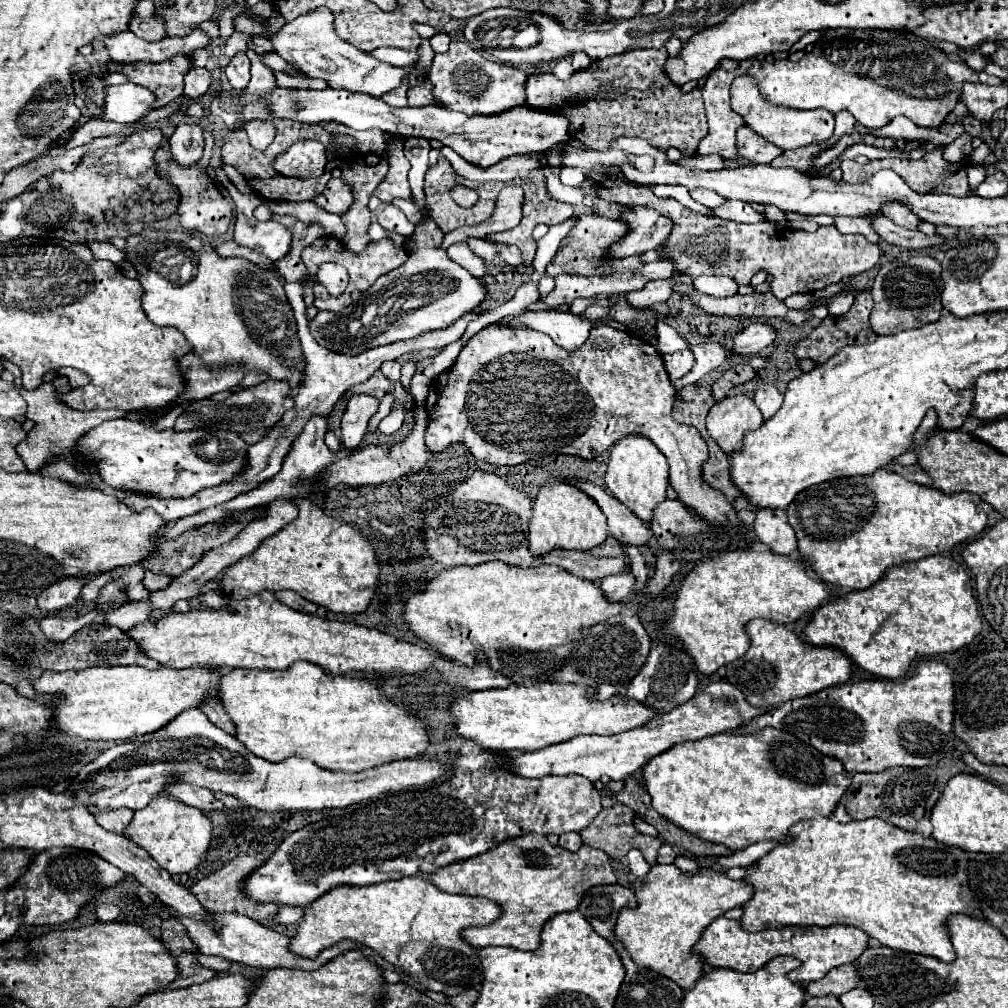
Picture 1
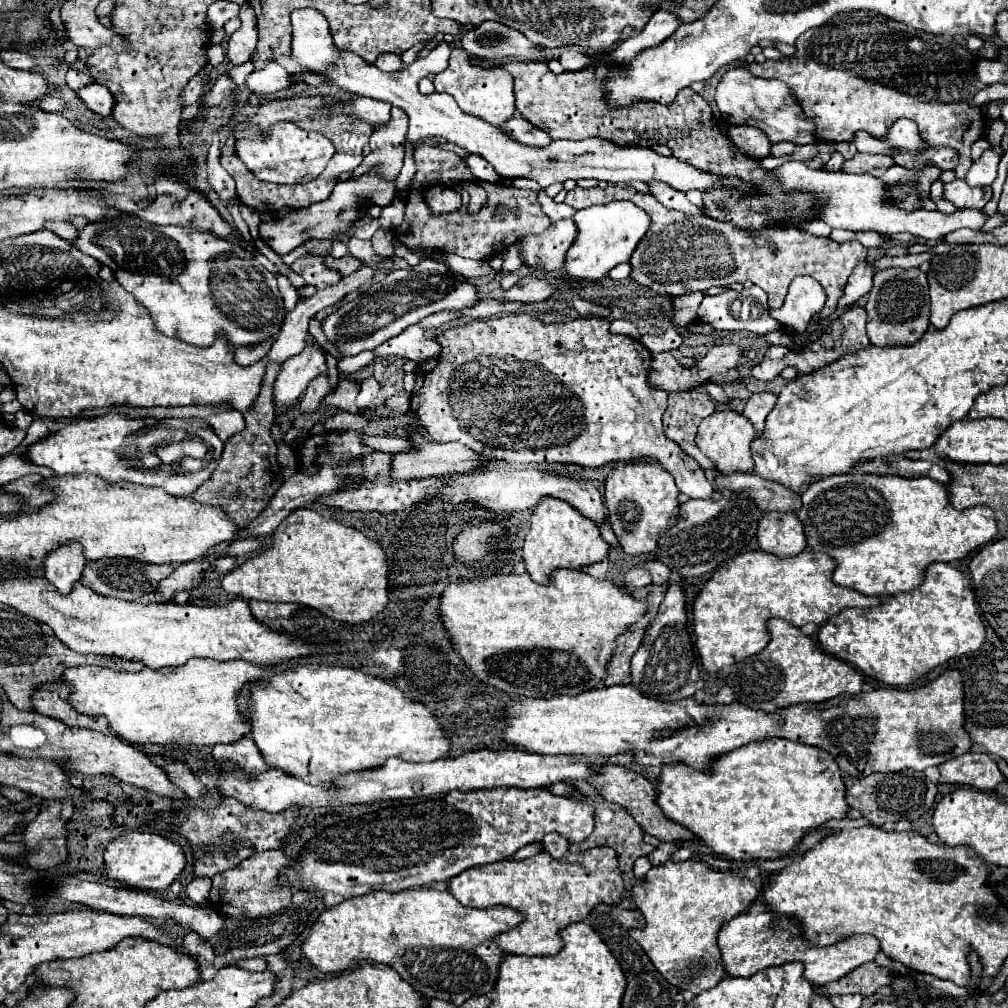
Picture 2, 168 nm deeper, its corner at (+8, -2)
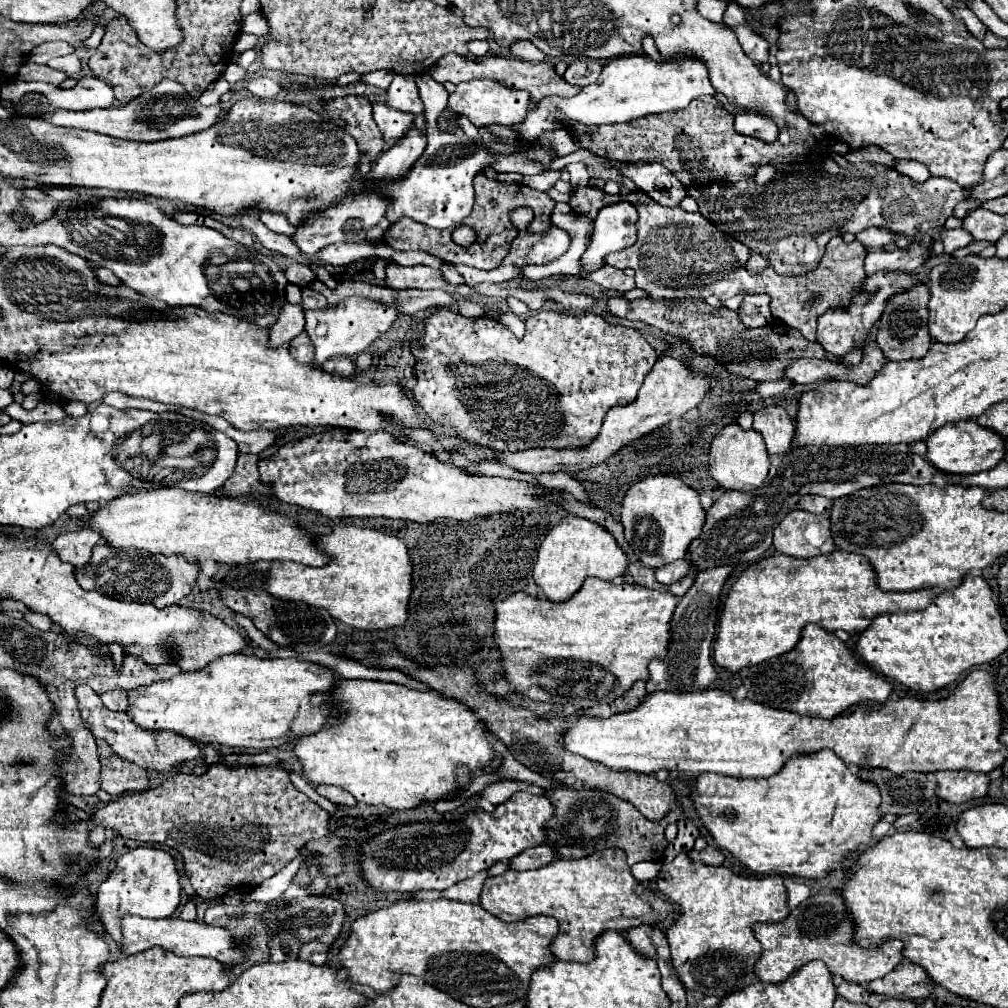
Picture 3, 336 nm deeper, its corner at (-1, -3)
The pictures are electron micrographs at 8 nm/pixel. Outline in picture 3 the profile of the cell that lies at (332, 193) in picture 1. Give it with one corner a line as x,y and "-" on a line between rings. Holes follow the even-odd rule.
373,103
373,119
377,127
383,133
383,139
387,145
395,145
413,125
415,117
411,113
403,111
393,111
385,103

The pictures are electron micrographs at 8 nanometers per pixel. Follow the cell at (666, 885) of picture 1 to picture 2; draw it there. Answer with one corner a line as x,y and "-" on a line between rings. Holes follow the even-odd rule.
692,858
686,862
668,860
664,866
650,868
648,874
638,878
638,882
632,886
630,894
646,924
644,928
632,928
628,934
644,948
656,970
672,986
680,990
692,988
694,994
700,994
716,986
726,976
716,944
720,926
736,914
744,912
760,894
760,890
760,876
748,880
732,872
714,870

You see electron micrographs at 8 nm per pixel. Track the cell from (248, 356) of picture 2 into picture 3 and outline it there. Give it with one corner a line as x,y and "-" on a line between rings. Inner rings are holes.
287,303
277,317
277,323
269,331
269,345
279,347
291,339
295,339
305,327
305,315
301,305
291,305

